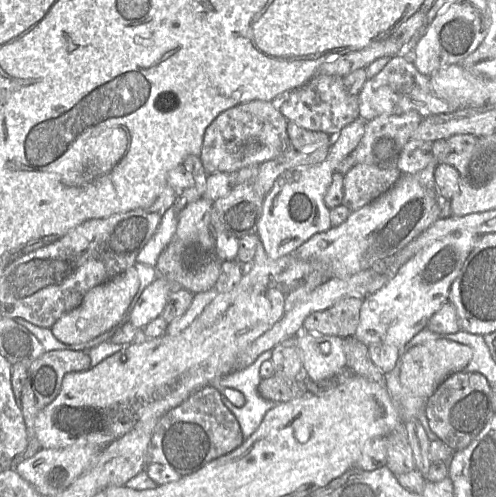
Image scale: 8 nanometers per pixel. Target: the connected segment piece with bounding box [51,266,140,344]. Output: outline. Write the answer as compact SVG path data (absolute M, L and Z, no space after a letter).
M135 266L97 285L86 292L76 308L64 313L51 327L53 335L65 344L76 344L91 340L117 325L129 308L140 286Z

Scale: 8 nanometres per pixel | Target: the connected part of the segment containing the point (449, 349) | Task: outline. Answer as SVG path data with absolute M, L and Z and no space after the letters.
M448 339L431 340L410 347L401 356L400 382L413 395L429 398L446 377L464 370L472 356L471 347Z

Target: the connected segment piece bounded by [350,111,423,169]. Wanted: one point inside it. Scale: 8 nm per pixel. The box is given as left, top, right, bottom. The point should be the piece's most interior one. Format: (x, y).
(385, 136)

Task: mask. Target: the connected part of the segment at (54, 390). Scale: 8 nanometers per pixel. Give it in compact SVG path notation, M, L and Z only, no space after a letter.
M70 349L46 351L28 367L20 397L21 411L27 431L27 447L22 453L14 457L12 468L15 468L21 461L32 457L41 449L34 429L36 417L57 397L61 389L63 377L66 373L70 371L85 371L91 367L91 359L88 351L89 350Z

